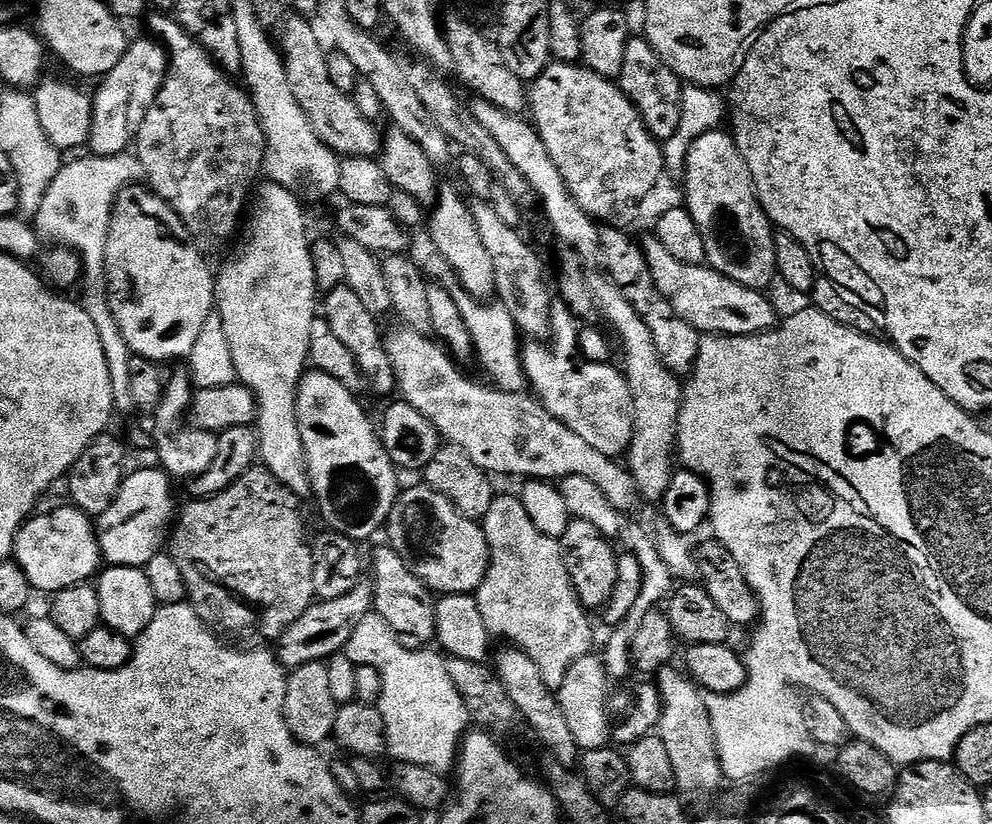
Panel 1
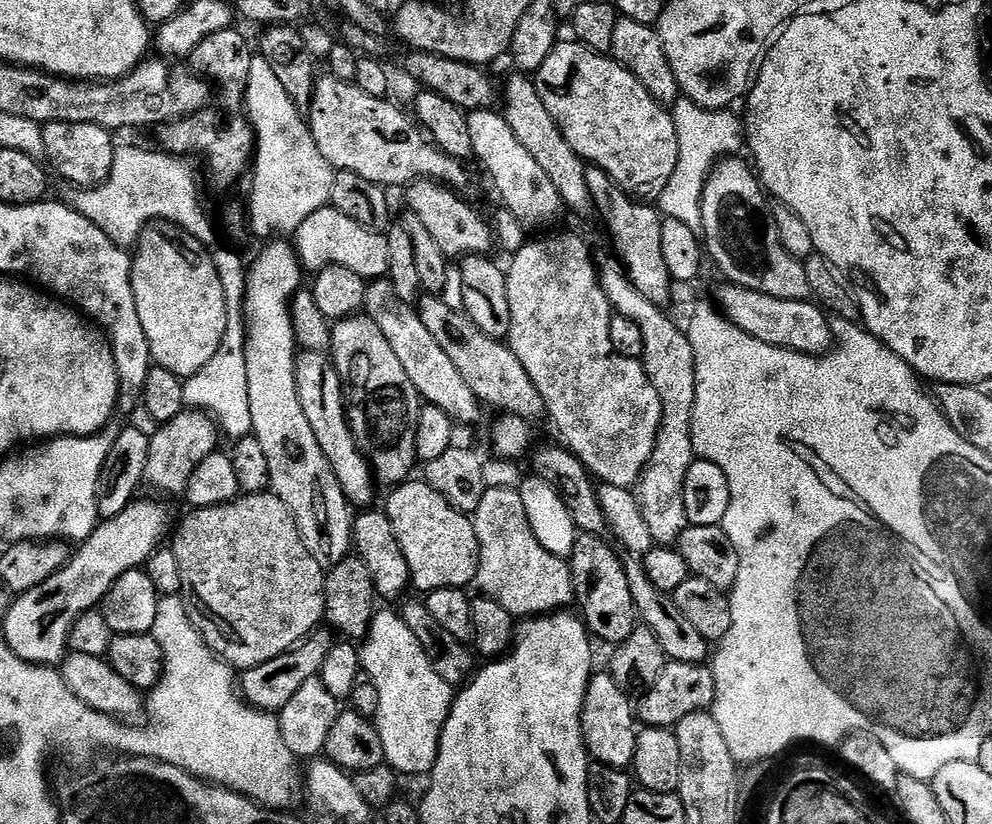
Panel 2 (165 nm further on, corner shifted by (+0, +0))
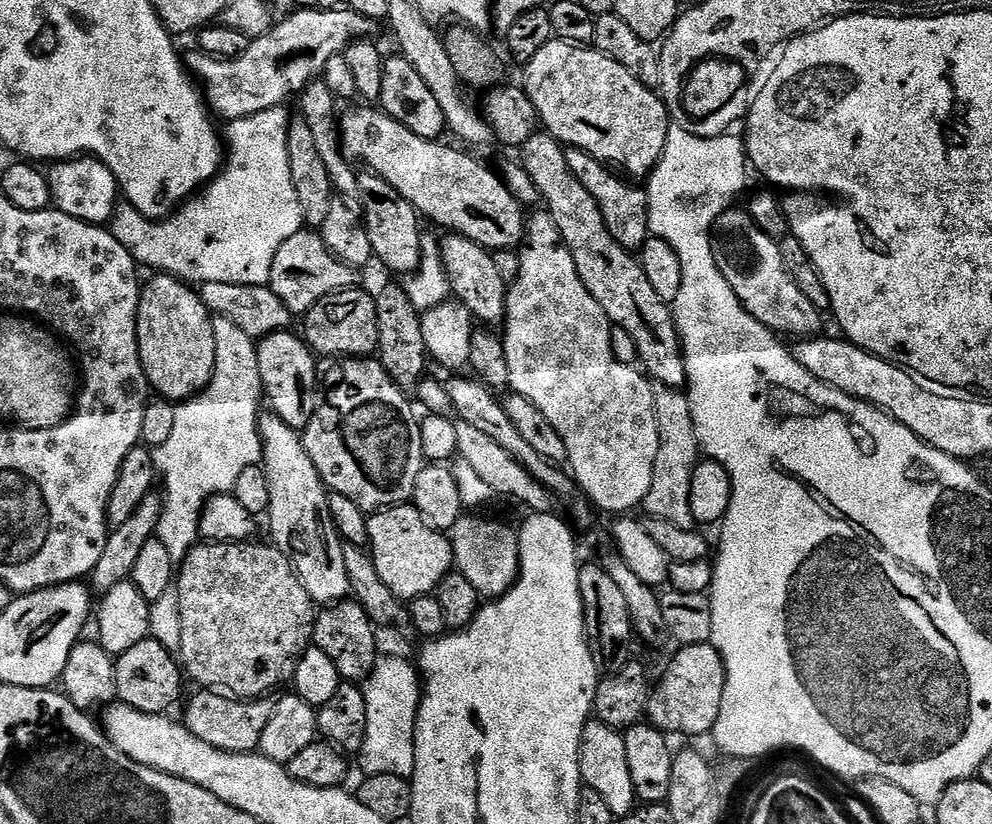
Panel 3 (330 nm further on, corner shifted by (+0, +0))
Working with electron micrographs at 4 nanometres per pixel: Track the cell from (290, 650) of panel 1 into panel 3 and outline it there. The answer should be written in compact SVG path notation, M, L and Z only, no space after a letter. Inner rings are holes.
M207 686L188 704L183 723L195 736L227 752L255 752L259 749L262 730L274 714L276 700L272 698L241 698L220 686Z

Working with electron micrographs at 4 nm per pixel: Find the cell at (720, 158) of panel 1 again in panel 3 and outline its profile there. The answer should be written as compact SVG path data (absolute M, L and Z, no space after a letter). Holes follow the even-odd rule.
M747 207L727 208L716 220L714 236L724 263L724 276L751 316L777 334L789 332L792 336L808 338L821 331L822 309L803 293L802 286L792 277L780 249L780 240L764 230Z

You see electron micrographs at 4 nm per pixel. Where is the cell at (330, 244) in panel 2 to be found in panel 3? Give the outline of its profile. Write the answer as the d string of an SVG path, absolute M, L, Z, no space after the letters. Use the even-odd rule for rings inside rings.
M302 230L282 242L282 250L274 257L270 287L293 314L306 314L323 296L353 287L352 272L353 269L328 247L319 231Z

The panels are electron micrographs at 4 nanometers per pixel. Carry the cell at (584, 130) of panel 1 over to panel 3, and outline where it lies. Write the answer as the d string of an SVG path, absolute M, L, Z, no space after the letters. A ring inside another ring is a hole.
M559 38L546 42L526 68L528 81L522 87L539 110L543 127L558 140L585 150L616 152L619 167L632 178L647 177L656 168L668 141L668 108L631 68L595 46Z

